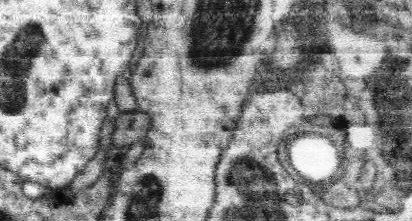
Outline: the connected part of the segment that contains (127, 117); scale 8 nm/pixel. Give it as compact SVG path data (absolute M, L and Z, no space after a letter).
M136 109L133 112L122 112L115 121L112 133L112 146L123 150L148 135L154 121L147 113Z

